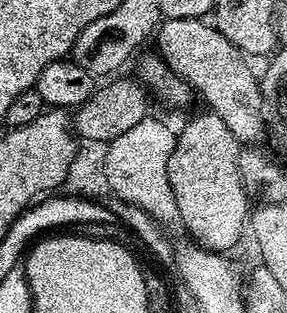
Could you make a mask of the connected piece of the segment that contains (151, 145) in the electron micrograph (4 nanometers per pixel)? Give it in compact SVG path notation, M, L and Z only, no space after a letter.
M149 116L111 142L112 152L108 158L108 177L123 195L120 202L144 209L150 218L163 224L175 223L180 216L168 179L168 158L176 147L176 136L175 129Z

